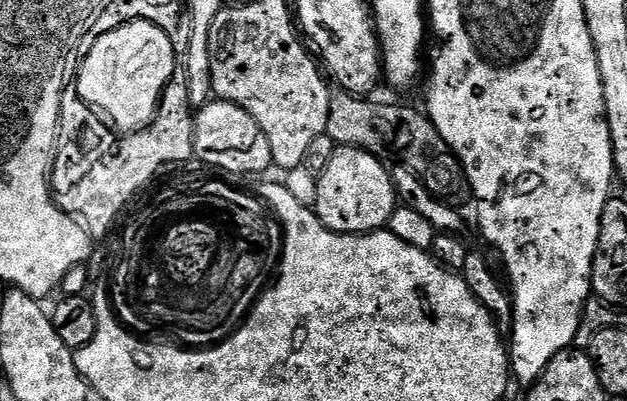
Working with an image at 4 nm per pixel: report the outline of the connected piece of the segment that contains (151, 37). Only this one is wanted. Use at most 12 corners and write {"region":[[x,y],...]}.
{"region":[[123,23],[74,80],[117,131],[154,120],[177,73],[167,32]]}

